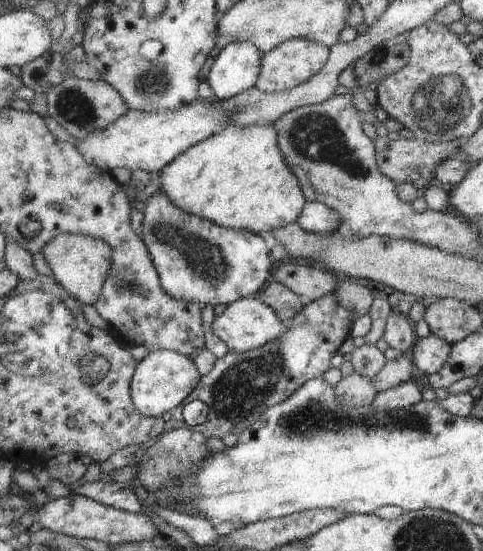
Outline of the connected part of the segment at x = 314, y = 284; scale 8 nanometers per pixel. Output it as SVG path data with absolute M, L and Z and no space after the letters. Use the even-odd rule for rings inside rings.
M302 261L300 264L283 264L280 268L277 267L271 280L295 292L305 306L336 293L339 276L326 269L311 268L309 263Z

